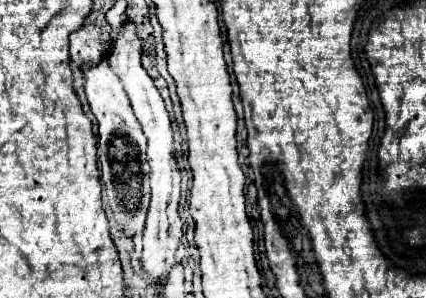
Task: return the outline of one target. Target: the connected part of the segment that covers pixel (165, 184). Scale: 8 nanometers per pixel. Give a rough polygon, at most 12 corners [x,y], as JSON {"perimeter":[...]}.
{"perimeter":[[125,21],[111,67],[147,135],[143,269],[165,277],[181,243],[173,129],[143,41]]}

